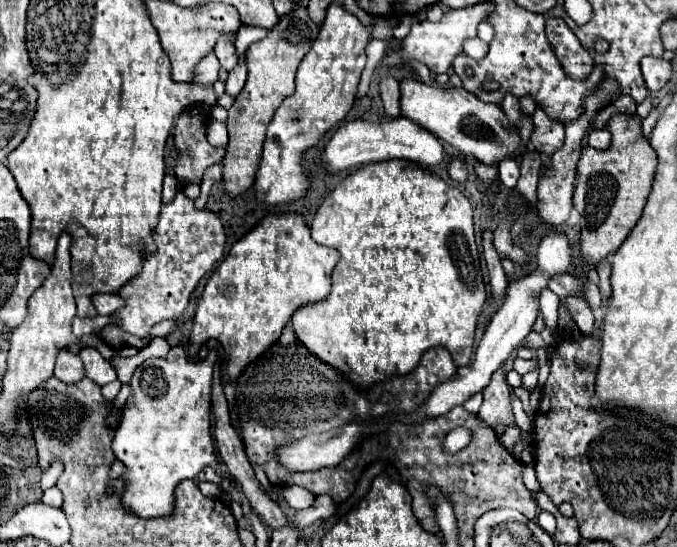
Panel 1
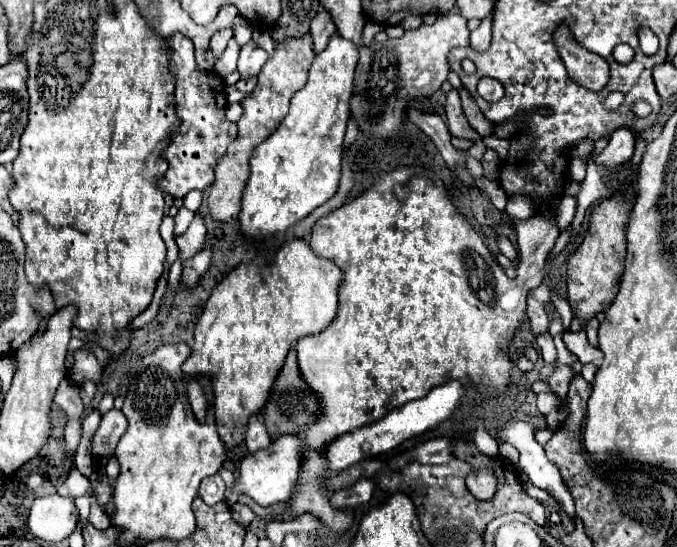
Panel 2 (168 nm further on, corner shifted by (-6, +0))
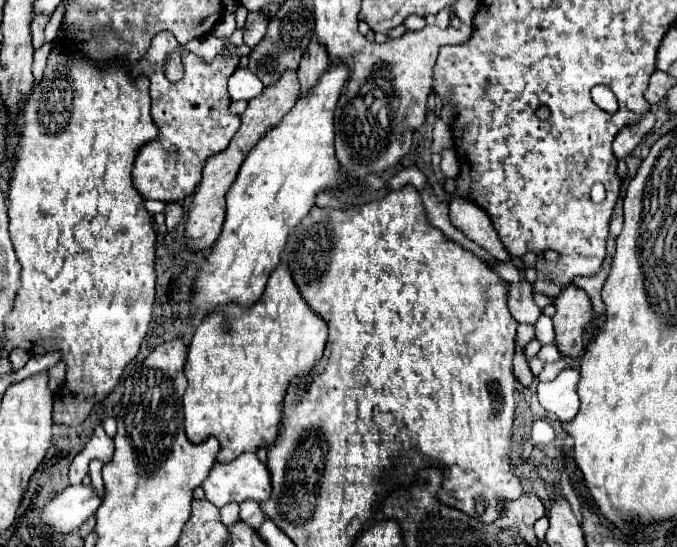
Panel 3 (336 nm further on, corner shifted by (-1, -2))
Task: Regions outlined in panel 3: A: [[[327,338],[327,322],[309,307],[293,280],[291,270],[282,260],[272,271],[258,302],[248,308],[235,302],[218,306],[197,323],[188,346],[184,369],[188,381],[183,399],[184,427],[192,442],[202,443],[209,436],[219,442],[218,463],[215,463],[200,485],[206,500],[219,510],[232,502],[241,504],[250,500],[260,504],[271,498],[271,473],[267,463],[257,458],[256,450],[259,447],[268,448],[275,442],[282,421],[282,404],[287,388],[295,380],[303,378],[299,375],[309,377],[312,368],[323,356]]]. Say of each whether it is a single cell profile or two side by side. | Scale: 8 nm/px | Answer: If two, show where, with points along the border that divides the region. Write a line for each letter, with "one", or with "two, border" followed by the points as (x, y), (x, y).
A: two, border (255, 452), (246, 451), (228, 462), (218, 463)

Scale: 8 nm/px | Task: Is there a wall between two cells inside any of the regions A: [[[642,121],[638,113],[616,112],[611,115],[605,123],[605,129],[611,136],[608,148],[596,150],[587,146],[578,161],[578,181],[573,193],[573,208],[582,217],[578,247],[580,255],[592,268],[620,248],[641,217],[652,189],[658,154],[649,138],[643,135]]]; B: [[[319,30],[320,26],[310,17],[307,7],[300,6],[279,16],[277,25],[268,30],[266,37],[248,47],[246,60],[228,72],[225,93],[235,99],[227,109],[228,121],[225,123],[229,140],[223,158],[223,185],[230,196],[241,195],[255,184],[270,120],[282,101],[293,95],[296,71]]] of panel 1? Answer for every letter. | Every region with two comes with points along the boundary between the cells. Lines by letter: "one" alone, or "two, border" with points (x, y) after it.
A: one
B: two, border (244, 61), (246, 77), (243, 86), (235, 98)

